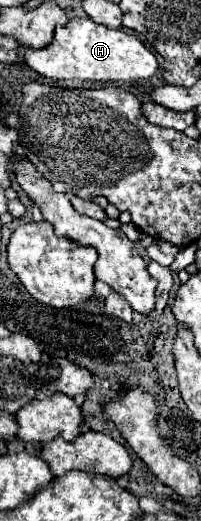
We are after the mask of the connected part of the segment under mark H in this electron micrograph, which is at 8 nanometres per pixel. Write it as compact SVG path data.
M72 18L66 26L56 26L52 42L40 50L26 50L24 62L28 64L30 70L52 80L78 78L78 80L94 80L94 82L136 82L136 80L148 80L158 70L156 56L142 44L138 36L124 30L110 30L106 26L92 22L90 18Z

